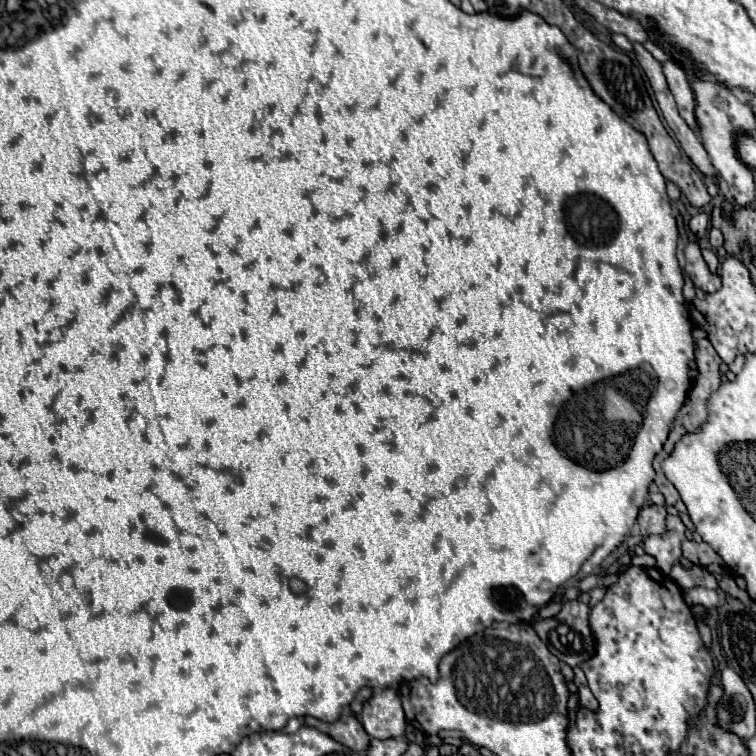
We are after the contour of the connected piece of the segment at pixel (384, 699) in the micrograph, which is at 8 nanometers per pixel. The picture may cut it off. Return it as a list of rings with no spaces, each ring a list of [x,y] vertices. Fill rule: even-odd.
[[[388,688],[372,694],[372,698],[364,702],[360,722],[370,738],[388,740],[404,736],[406,720],[398,692]]]

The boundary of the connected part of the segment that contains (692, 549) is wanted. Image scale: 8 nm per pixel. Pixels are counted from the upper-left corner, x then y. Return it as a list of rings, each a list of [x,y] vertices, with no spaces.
[[[682,540],[682,556],[698,566],[710,566],[710,564],[722,562],[718,552],[714,552],[714,548],[710,548],[710,544],[694,542],[694,540]]]

